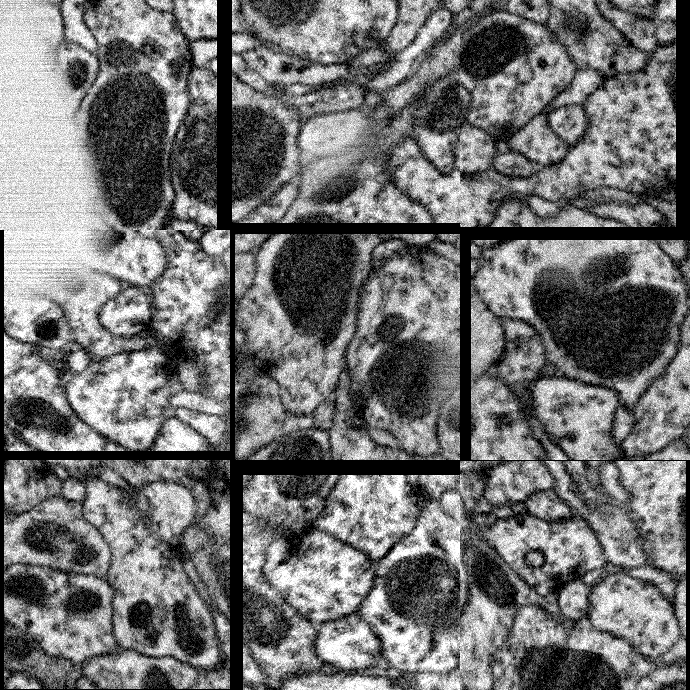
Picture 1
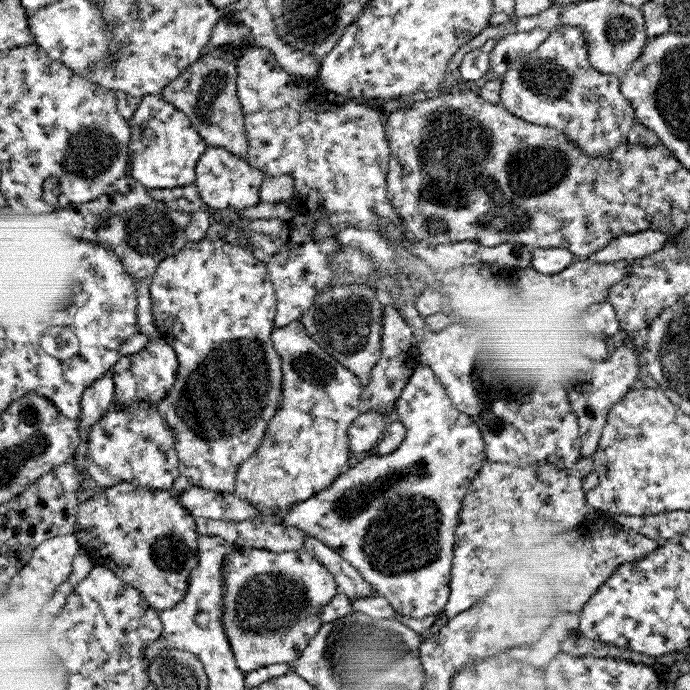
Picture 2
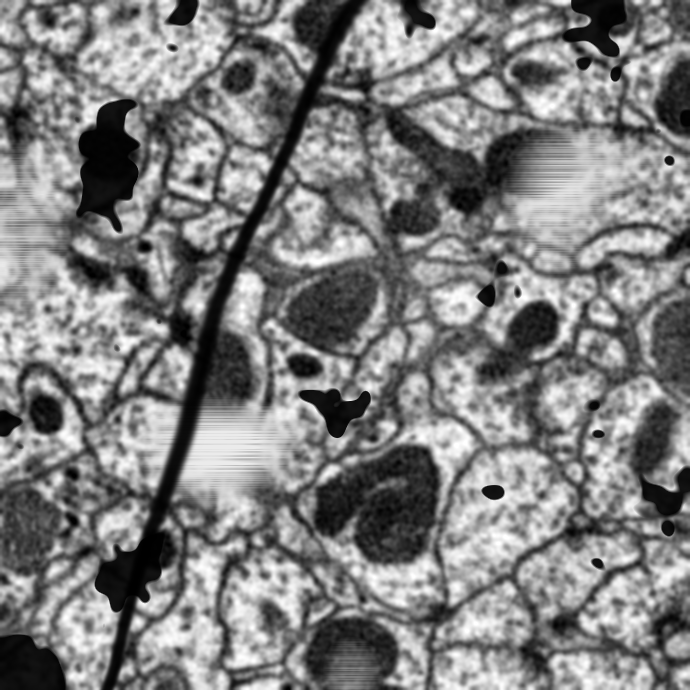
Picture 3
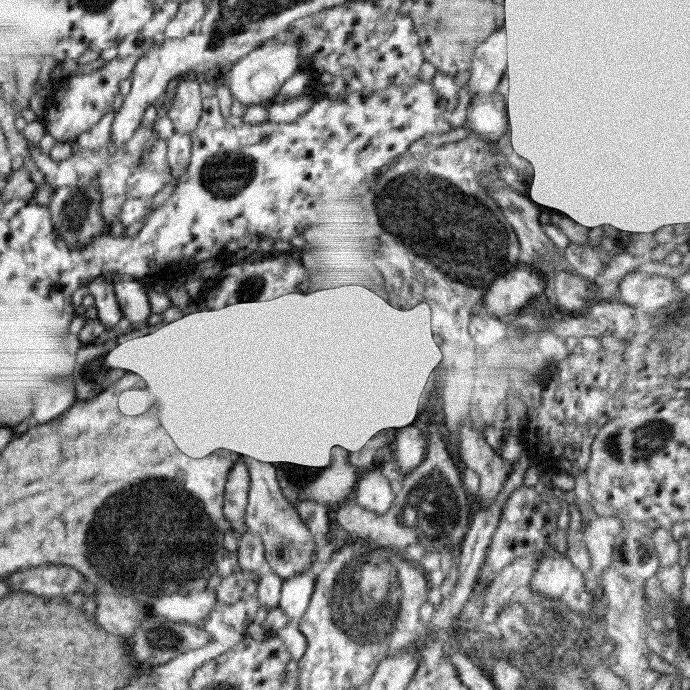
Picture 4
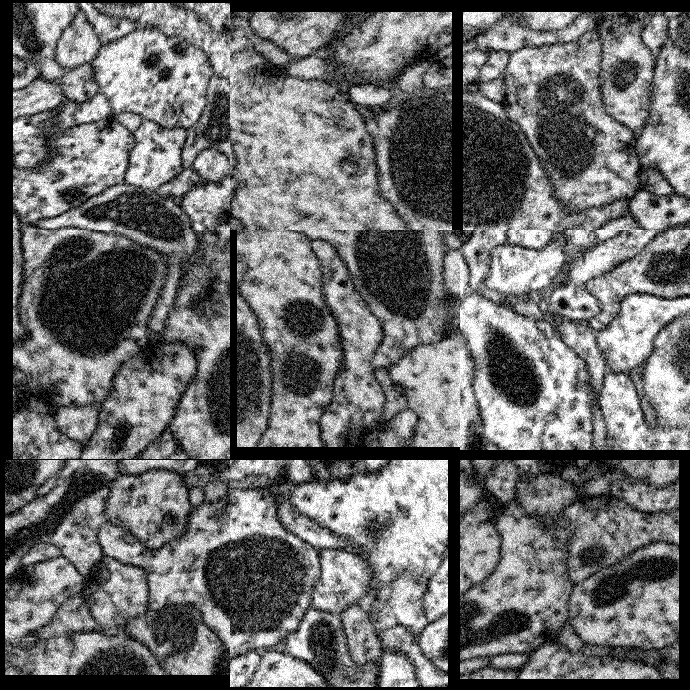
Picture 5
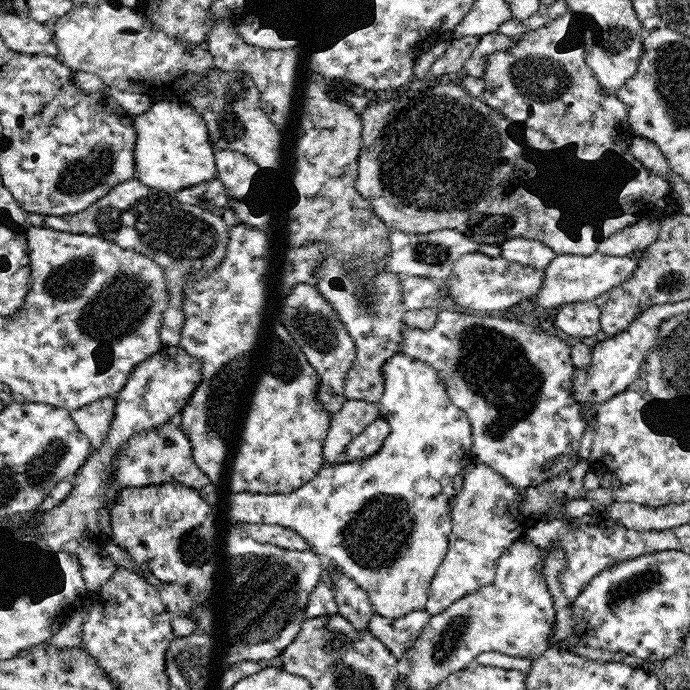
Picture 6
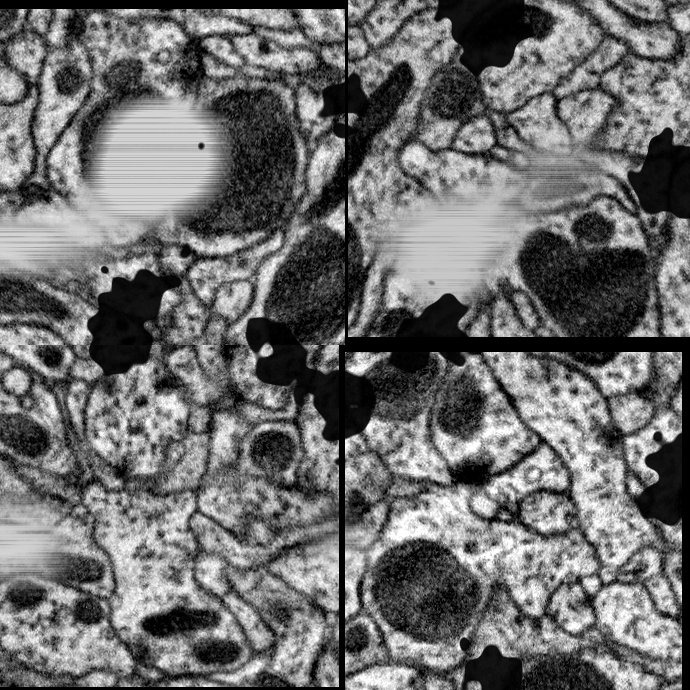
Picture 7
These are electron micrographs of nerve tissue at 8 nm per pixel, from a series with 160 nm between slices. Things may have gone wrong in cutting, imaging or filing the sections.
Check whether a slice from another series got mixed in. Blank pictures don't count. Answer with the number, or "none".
4

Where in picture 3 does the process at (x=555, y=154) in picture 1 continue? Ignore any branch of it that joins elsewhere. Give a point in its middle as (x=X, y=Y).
(x=196, y=147)

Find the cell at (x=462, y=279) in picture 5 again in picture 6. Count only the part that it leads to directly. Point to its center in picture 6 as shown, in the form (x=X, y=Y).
(x=420, y=293)

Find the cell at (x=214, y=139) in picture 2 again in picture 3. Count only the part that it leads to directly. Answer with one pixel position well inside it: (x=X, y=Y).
(x=234, y=98)

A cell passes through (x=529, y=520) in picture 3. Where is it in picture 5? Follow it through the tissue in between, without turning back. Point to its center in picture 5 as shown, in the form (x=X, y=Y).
(x=473, y=551)

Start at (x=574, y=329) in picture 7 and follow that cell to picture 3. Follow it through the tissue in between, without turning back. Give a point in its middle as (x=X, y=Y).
(x=77, y=317)

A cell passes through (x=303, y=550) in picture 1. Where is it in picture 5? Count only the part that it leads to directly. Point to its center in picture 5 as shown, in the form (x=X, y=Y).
(x=346, y=576)

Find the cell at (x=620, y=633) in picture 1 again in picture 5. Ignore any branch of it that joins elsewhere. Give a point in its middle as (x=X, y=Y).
(x=39, y=588)

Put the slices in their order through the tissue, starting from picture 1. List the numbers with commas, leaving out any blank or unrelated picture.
1, 7, 5, 6, 2, 3

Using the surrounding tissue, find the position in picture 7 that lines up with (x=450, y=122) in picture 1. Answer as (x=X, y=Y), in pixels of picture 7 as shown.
(x=437, y=107)

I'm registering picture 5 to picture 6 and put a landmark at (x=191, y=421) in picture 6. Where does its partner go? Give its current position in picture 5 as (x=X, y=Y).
(x=185, y=416)

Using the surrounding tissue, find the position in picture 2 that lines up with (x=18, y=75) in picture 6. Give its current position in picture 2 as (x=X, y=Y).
(x=9, y=74)

